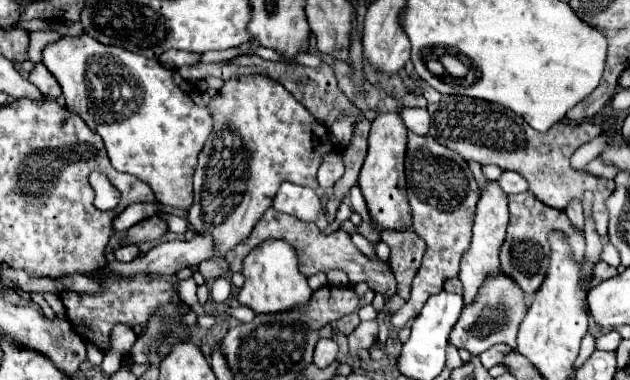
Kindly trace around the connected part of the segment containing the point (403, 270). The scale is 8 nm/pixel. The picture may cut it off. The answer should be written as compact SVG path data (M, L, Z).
M410 228L408 230L384 230L380 236L390 246L390 264L398 282L398 294L404 300L408 300L410 284L422 262L426 244Z

